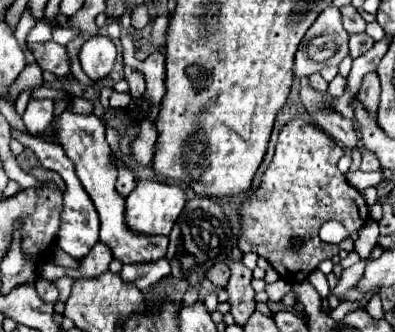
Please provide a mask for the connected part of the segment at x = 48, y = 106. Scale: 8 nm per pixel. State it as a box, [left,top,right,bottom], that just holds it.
[22,98,54,134]

